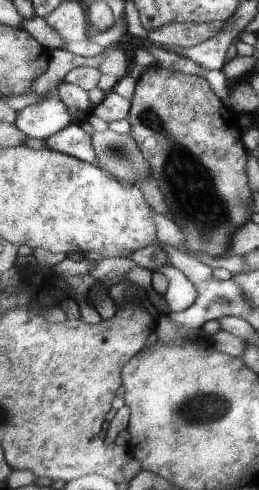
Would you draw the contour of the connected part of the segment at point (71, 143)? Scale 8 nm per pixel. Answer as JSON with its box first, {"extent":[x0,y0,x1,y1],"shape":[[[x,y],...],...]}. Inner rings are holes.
{"extent":[44,121,103,168],"shape":[[[74,121],[69,127],[65,127],[58,134],[44,141],[47,143],[47,148],[87,160],[103,168],[95,149],[93,134],[87,133],[87,129],[83,129],[79,121]]]}

